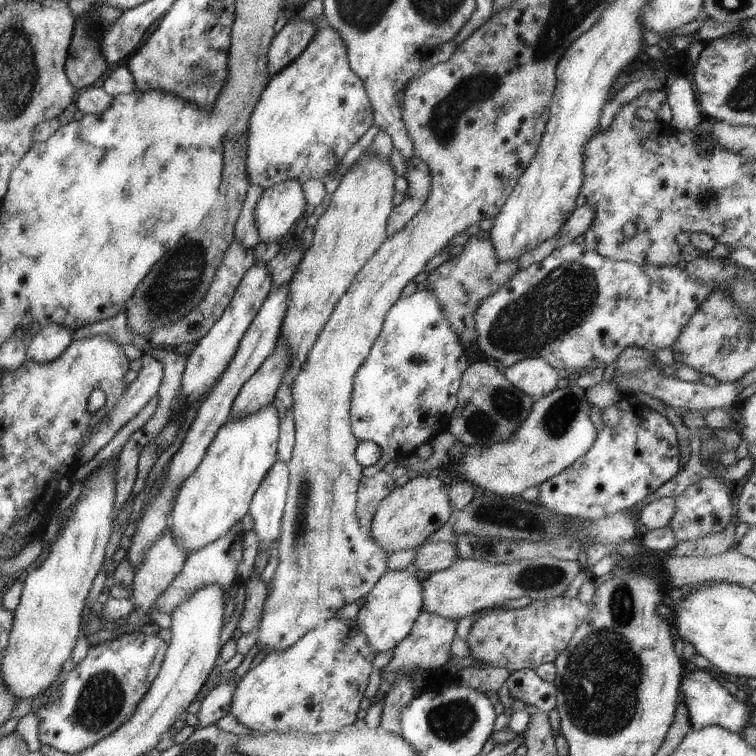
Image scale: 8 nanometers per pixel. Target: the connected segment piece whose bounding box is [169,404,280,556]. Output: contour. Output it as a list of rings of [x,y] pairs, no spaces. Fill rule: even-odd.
[[[269,404],[252,416],[228,420],[212,440],[200,466],[186,478],[176,494],[169,529],[186,556],[226,536],[248,514],[248,504],[276,463],[278,448],[277,408]]]

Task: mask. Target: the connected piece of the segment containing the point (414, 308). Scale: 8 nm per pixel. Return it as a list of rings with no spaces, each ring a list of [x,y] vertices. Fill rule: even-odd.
[[[426,289],[400,298],[387,312],[382,334],[354,376],[352,428],[359,442],[375,442],[381,450],[380,460],[363,468],[364,477],[378,475],[392,460],[414,453],[436,432],[447,430],[459,402],[460,378],[467,368],[459,335],[448,324],[438,298]]]

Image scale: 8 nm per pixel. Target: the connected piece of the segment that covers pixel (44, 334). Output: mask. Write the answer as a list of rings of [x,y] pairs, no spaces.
[[[52,322],[37,327],[28,344],[26,358],[35,360],[38,364],[48,364],[58,360],[73,341],[72,334],[72,330],[68,330],[66,326],[52,324]]]

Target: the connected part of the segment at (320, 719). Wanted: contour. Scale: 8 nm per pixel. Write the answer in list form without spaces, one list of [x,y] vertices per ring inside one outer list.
[[[331,618],[316,630],[308,632],[302,640],[297,640],[286,652],[267,654],[260,664],[236,682],[229,713],[248,730],[262,734],[272,731],[303,732],[311,735],[338,732],[356,722],[358,706],[364,698],[368,676],[374,670],[374,658],[376,651],[367,636],[364,636],[356,619]]]

